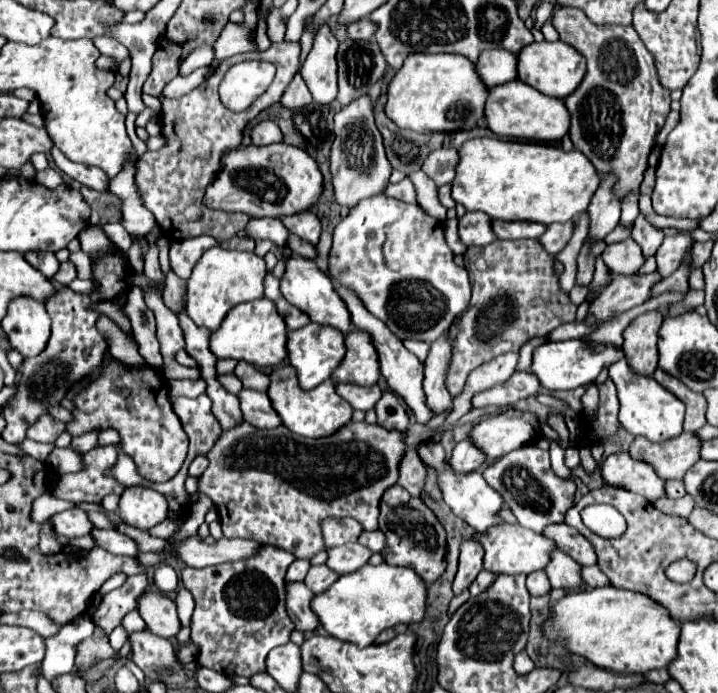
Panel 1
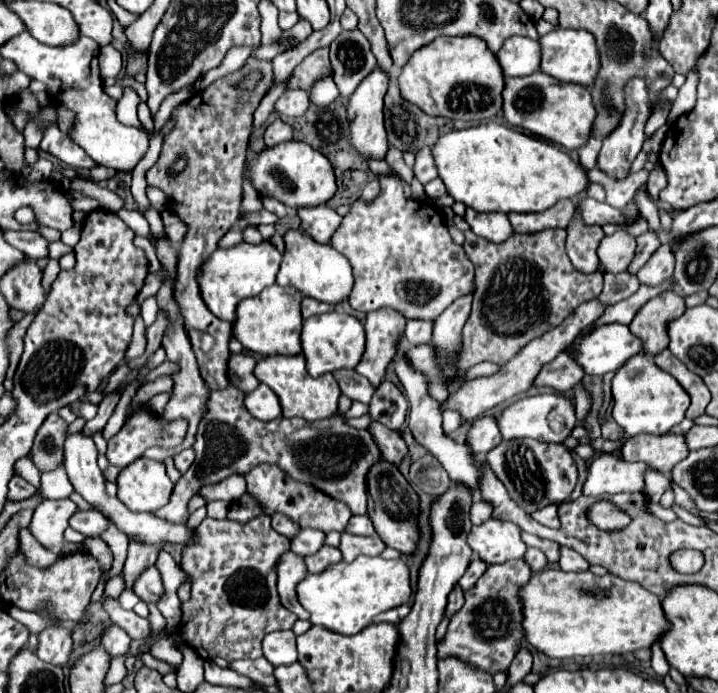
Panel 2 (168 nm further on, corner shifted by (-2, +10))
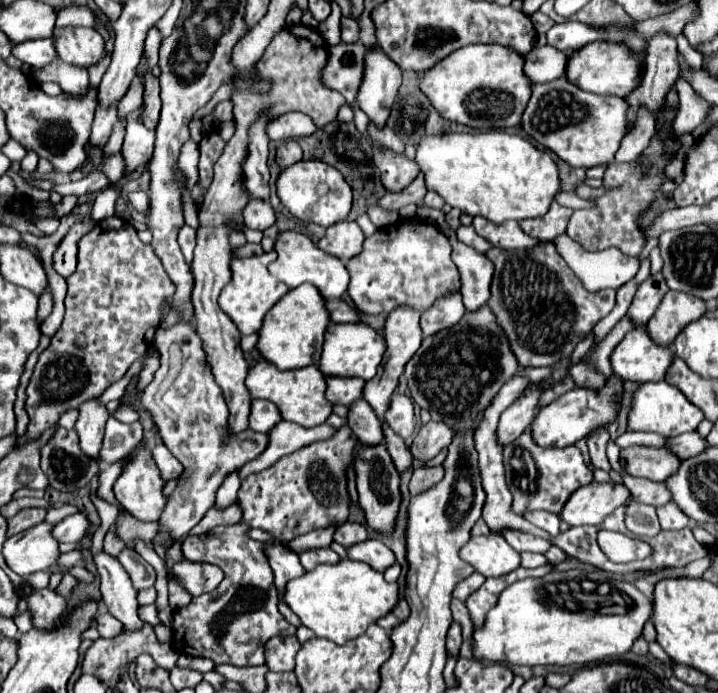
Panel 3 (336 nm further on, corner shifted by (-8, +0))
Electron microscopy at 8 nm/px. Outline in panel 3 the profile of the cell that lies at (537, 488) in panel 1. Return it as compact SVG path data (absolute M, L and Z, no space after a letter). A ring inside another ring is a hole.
M531 432L521 434L517 442L505 446L505 472L507 486L513 494L513 510L517 514L523 514L527 510L549 510L557 514L573 490L593 482L593 470L585 464L583 454L577 446L541 448L533 442Z

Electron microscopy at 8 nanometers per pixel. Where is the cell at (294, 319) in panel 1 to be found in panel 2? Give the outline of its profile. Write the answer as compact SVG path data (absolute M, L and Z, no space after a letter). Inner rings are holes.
M303 298L301 300L301 314L303 314L303 318L315 316L315 314L323 314L323 312L331 312L331 310L335 310L333 304L323 304L323 302L317 302L313 298Z

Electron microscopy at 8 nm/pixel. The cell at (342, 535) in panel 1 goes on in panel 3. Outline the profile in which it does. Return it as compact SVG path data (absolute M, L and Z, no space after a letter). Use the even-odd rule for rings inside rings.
M345 424L331 438L313 442L289 456L283 456L271 468L249 474L249 478L241 482L241 488L237 494L237 504L243 510L241 524L247 524L249 528L265 530L279 542L291 542L293 538L307 534L313 528L323 528L329 524L337 524L337 526L343 524L349 514L349 492L347 492L345 470L351 466L355 446L357 446L357 438L353 438L353 432Z

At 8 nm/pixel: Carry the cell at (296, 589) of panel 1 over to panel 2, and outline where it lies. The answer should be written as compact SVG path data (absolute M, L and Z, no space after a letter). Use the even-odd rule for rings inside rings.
M287 552L281 556L279 564L277 564L277 576L279 576L279 582L277 582L277 588L279 588L279 598L281 598L281 604L295 612L301 620L307 620L309 618L309 612L305 608L301 608L299 600L297 600L297 584L299 580L303 580L307 576L307 566L305 566L305 560L293 552Z

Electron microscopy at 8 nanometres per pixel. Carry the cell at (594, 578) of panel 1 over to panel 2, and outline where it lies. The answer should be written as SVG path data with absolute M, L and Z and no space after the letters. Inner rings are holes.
M567 546L561 548L559 566L563 572L585 572L585 570L589 570L587 560L583 560L583 556L579 556L575 550L571 550Z

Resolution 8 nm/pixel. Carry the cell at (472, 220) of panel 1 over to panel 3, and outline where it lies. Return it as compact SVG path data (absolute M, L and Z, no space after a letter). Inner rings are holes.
M475 216L473 228L479 236L487 238L493 246L501 250L525 250L529 246L537 246L537 238L529 238L521 228L519 222L503 222L495 224L481 216Z

